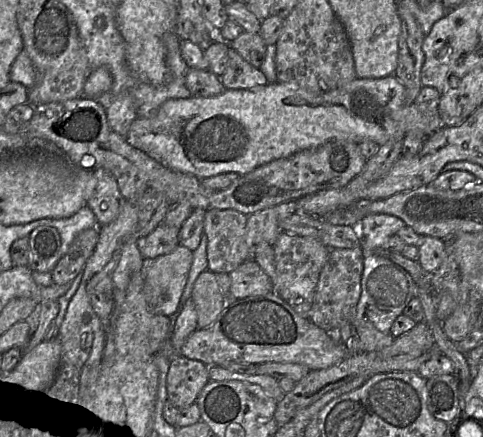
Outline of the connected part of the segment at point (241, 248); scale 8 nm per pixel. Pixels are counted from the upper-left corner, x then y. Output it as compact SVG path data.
M232 208L206 210L208 269L215 274L229 274L249 258L245 242L247 216Z

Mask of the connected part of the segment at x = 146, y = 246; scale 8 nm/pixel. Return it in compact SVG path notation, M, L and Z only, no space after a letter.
M159 224L151 233L138 240L138 248L145 260L152 260L158 256L168 254L179 244L180 229Z

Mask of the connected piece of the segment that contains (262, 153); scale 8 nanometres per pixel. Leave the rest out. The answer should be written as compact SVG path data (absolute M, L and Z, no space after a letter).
M395 74L382 78L355 78L329 92L316 93L290 83L267 83L252 89L225 89L212 97L191 96L169 99L150 115L137 116L125 136L127 143L162 165L199 179L235 172L239 175L273 160L290 157L330 140L354 143L373 141L379 146L392 138L402 139L411 130L420 130L425 138L443 127L437 101L407 103L405 88Z

